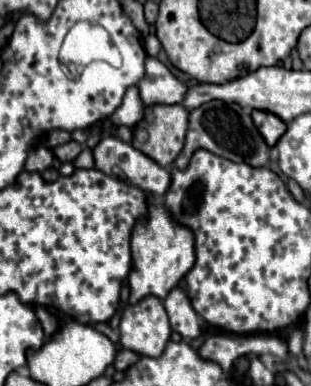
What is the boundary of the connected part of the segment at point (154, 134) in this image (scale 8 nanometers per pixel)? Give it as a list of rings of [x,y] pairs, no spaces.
[[[147,106],[143,120],[133,128],[131,144],[167,168],[183,150],[189,112],[177,106]]]

